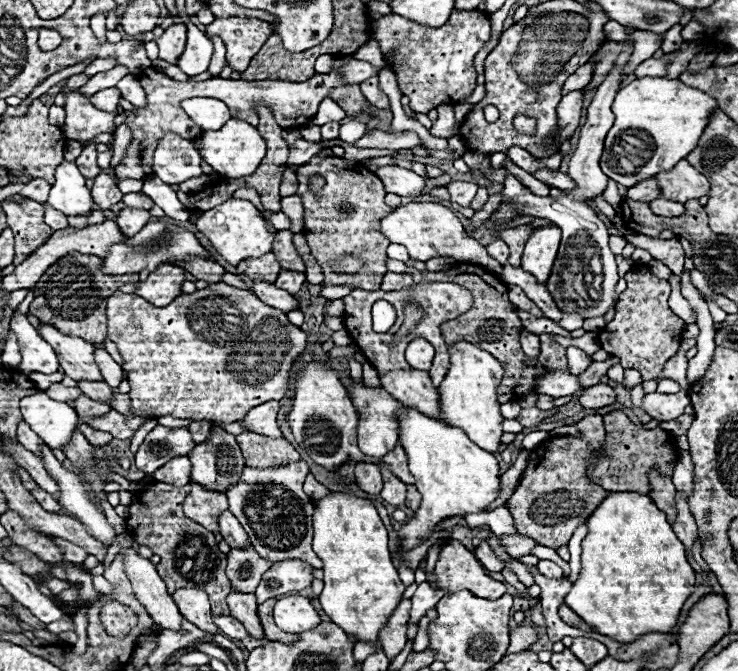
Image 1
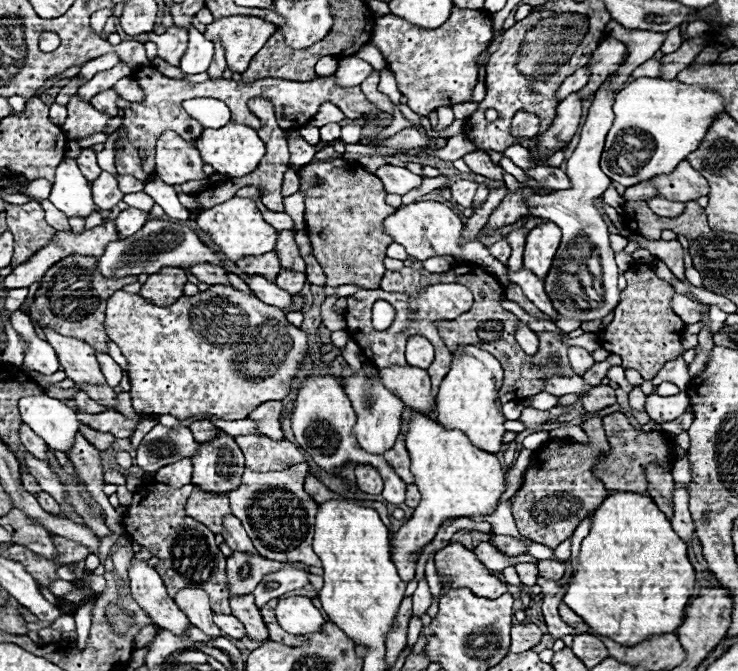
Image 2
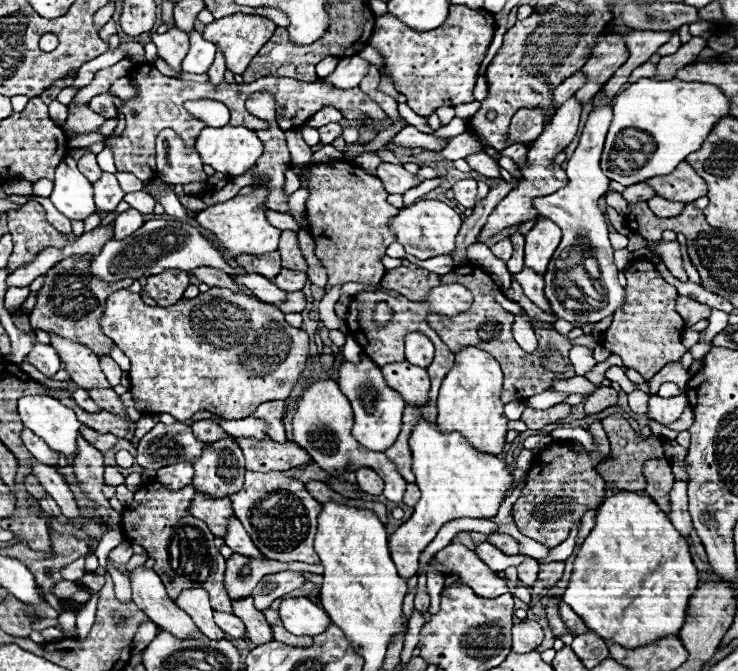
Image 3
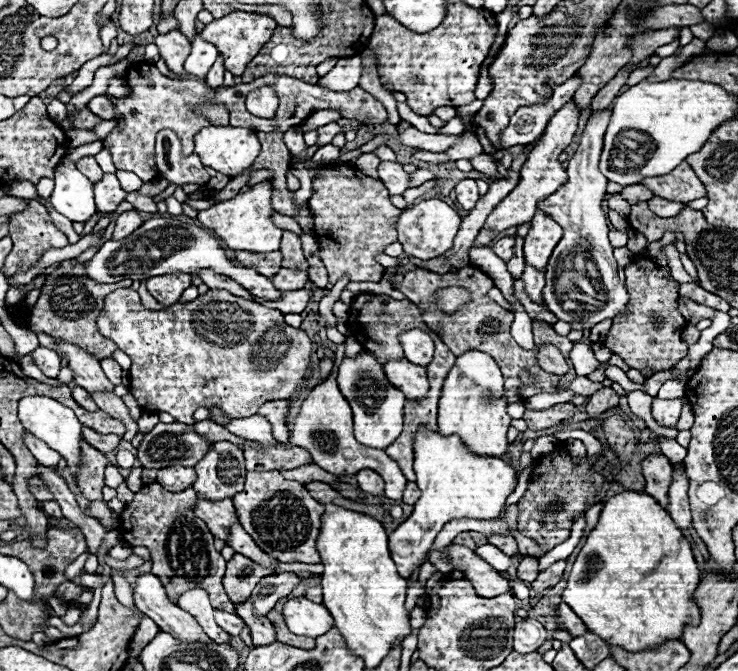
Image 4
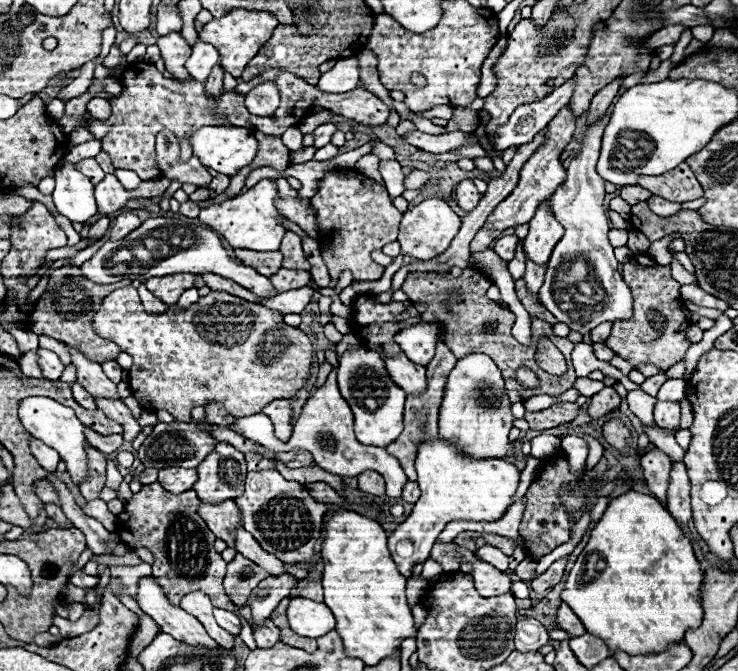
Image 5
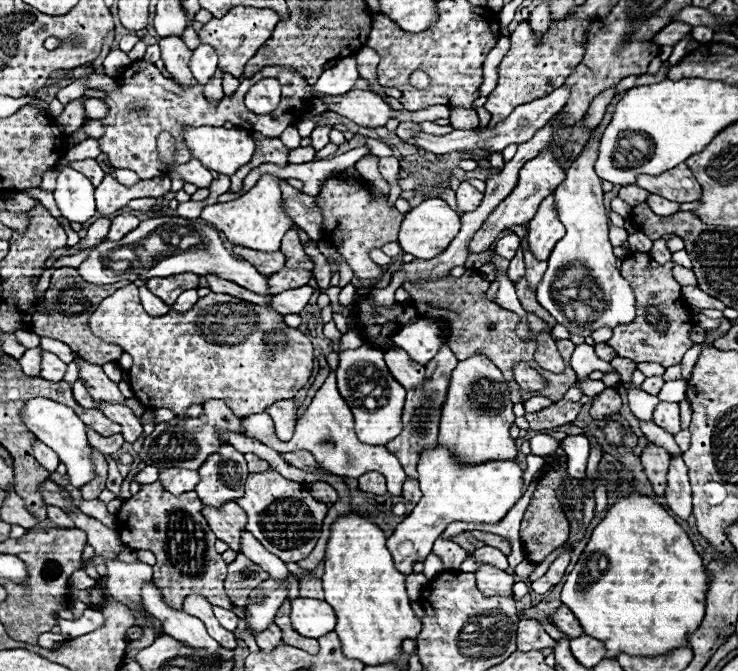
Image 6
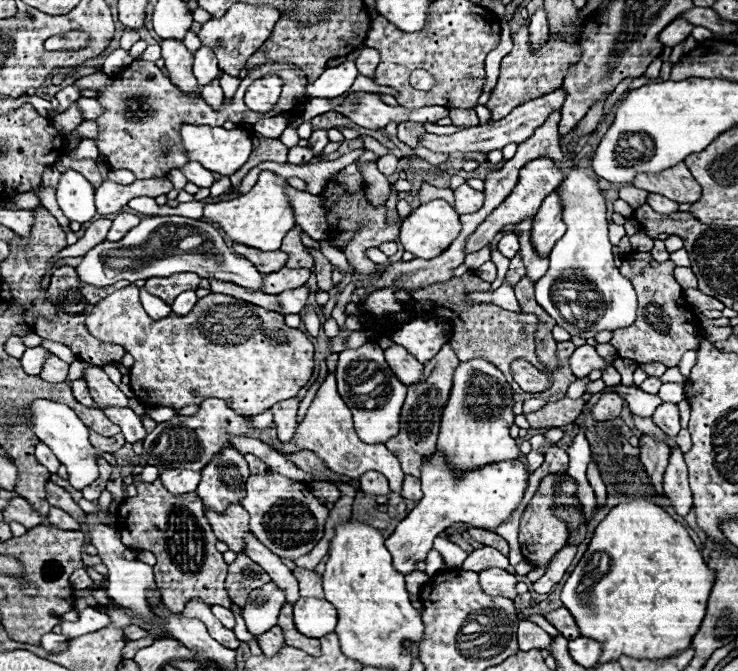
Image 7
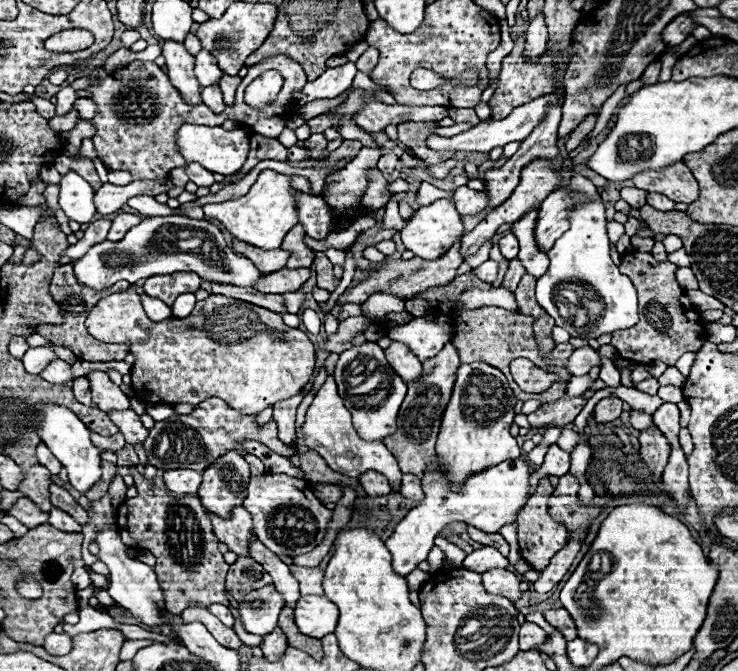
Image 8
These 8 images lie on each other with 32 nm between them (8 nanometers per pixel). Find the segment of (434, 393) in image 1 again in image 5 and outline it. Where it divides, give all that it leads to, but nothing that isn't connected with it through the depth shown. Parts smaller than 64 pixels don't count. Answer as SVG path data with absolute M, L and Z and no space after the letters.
M404 354L396 358L386 358L386 372L394 384L398 384L408 396L418 396L428 388L426 382L426 368L420 364L410 362Z

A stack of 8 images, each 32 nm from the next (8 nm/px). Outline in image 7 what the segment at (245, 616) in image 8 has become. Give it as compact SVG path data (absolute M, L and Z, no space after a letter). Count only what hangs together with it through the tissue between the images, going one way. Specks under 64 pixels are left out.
M266 582L262 588L252 590L246 606L242 608L242 618L246 620L248 632L254 636L268 632L276 624L278 612L284 602L284 590L276 588L276 584L272 582Z

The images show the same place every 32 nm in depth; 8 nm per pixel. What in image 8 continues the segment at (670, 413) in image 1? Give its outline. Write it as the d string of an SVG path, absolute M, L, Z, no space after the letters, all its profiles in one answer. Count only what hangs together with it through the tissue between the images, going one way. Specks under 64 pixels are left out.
M662 404L654 414L652 414L654 424L662 430L662 434L668 438L672 446L678 444L678 430L680 430L680 410L676 404Z

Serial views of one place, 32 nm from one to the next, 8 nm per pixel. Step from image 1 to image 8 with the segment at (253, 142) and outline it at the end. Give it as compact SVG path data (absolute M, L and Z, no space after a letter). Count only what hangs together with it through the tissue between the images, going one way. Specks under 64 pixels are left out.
M184 124L178 130L178 140L176 140L180 154L186 158L186 162L200 162L206 170L218 172L222 176L232 176L236 174L242 164L248 158L250 152L250 140L248 134L242 128L236 130L224 130L222 126L196 126L196 124Z

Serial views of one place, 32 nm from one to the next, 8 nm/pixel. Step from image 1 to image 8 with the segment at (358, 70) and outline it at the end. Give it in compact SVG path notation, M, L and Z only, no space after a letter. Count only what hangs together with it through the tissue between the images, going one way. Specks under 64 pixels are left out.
M346 62L336 68L328 68L320 78L314 82L306 82L304 90L294 96L294 106L304 106L306 102L312 102L316 98L336 98L342 92L346 92L352 86L352 80L356 76L354 62Z

